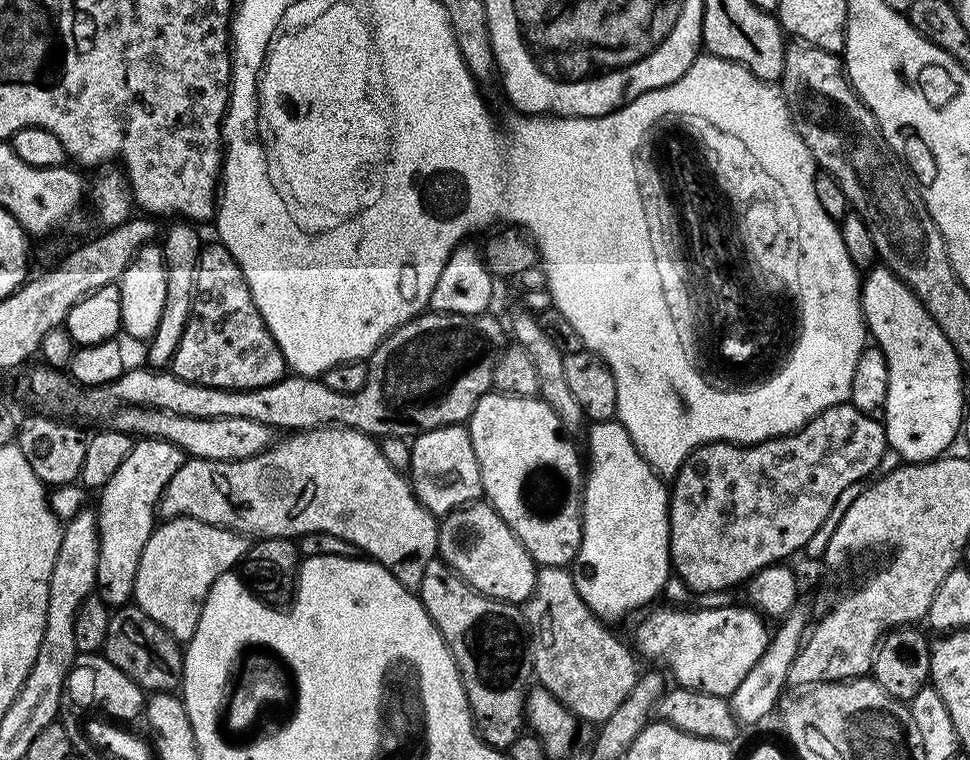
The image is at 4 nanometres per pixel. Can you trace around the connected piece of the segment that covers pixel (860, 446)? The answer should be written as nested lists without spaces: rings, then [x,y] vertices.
[[[850,402],[822,410],[809,424],[785,436],[757,444],[728,444],[719,440],[695,448],[670,484],[668,549],[675,579],[677,576],[692,592],[720,592],[735,584],[743,585],[771,564],[787,561],[787,556],[794,555],[799,548],[807,549],[810,538],[832,520],[838,494],[851,484],[867,481],[880,468],[887,451],[883,423],[875,416],[862,414]]]

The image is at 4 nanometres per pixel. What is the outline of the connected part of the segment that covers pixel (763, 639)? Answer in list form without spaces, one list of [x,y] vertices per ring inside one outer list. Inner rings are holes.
[[[751,606],[743,607],[700,608],[697,612],[653,607],[639,617],[635,651],[653,660],[656,663],[653,665],[663,666],[670,676],[672,671],[676,679],[673,681],[679,687],[730,698],[738,682],[742,682],[742,678],[750,674],[754,662],[762,658],[770,639],[770,628],[764,625],[765,617]]]

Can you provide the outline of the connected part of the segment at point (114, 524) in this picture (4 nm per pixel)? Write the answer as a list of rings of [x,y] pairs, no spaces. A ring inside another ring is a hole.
[[[137,439],[126,462],[118,466],[110,482],[99,489],[100,501],[94,504],[98,530],[98,572],[95,595],[109,606],[124,606],[133,599],[142,550],[158,523],[158,505],[164,488],[184,465],[184,451],[174,442]]]

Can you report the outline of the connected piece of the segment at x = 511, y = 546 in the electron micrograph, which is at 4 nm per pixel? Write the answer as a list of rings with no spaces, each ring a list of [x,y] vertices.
[[[487,502],[466,504],[443,517],[436,530],[436,550],[439,559],[484,596],[517,606],[532,597],[538,565]]]

